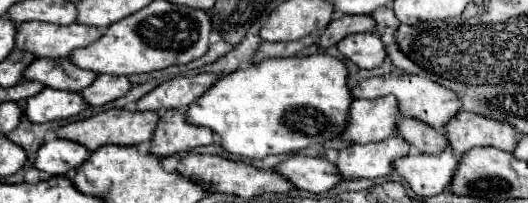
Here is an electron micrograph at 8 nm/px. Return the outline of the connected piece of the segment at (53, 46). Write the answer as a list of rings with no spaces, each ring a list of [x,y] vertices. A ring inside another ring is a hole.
[[[26,21],[18,25],[16,47],[22,51],[30,51],[36,57],[70,57],[74,49],[84,45],[92,45],[102,37],[98,27],[74,23],[74,25],[56,25],[42,21]]]

